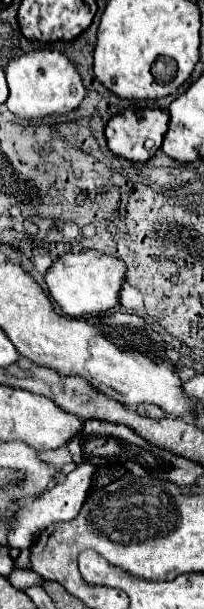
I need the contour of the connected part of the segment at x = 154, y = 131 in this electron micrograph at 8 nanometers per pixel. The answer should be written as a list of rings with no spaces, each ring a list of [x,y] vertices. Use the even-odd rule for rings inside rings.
[[[144,108],[144,110],[126,110],[118,116],[114,116],[106,126],[106,140],[110,152],[116,156],[128,158],[132,162],[148,162],[156,150],[162,146],[164,134],[168,130],[168,112],[156,110],[156,108]]]

